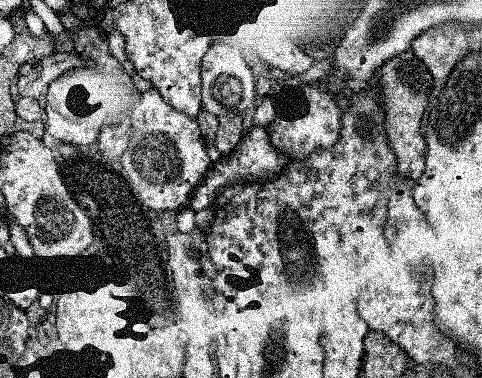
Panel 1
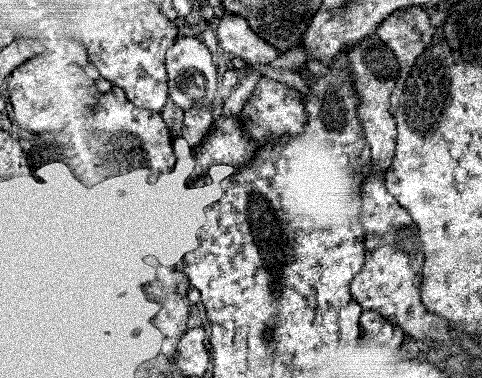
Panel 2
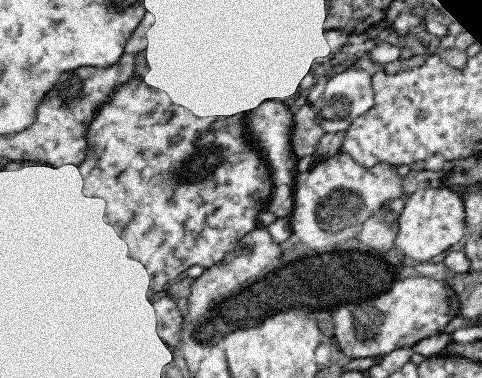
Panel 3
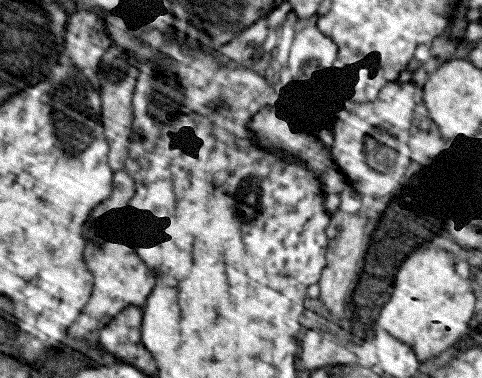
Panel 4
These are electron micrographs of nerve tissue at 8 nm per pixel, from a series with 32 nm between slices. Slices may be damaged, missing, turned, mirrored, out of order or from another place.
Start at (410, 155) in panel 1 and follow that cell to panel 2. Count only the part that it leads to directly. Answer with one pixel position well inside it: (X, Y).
(373, 69)

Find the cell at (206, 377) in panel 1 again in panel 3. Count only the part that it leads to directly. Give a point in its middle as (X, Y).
(162, 319)

